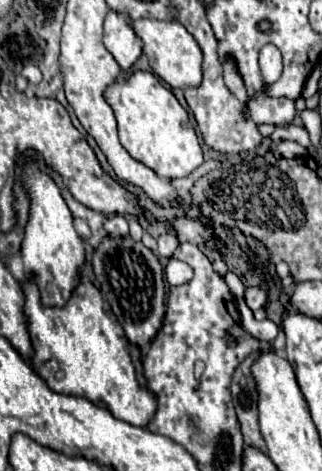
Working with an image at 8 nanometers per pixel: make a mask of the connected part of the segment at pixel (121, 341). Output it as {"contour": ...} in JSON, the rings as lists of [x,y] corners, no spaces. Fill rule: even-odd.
{"contour":[[[26,282],[22,290],[26,294],[24,314],[36,352],[28,362],[32,370],[42,376],[54,392],[88,398],[110,410],[118,420],[132,426],[146,426],[154,418],[158,404],[142,372],[142,354],[136,364],[136,348],[128,348],[124,330],[100,290],[90,282],[80,282],[64,308],[42,308],[40,292],[32,282]]]}

